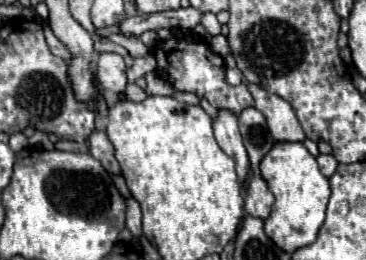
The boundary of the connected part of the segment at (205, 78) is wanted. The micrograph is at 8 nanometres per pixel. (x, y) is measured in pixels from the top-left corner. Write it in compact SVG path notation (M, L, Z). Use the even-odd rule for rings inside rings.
M198 36L198 40L194 38L162 40L154 48L154 58L156 58L156 74L170 86L174 86L178 92L192 92L198 98L208 100L218 110L228 110L236 116L244 108L254 106L254 98L248 90L248 84L242 82L240 86L230 86L226 82L226 64L222 56L218 56L202 36Z

